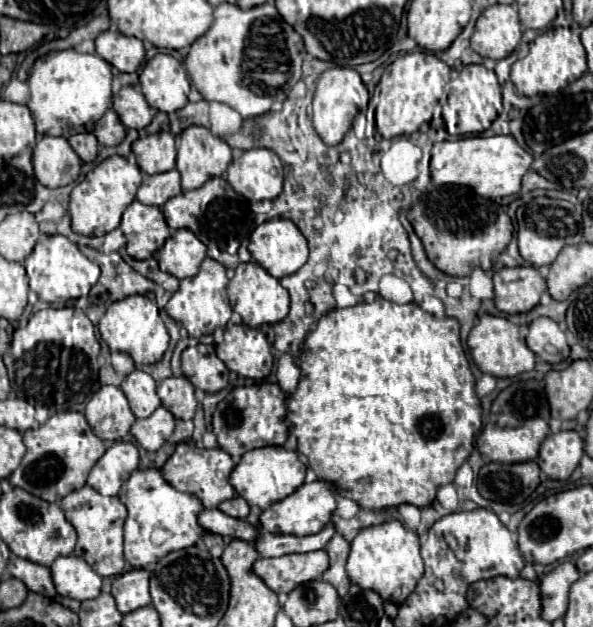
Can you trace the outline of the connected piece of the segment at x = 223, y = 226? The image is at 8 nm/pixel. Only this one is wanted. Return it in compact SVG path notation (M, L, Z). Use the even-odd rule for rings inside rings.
M212 178L198 190L180 192L178 196L170 198L164 204L162 212L170 228L192 230L196 238L208 246L208 256L218 258L218 260L222 256L220 252L236 254L236 250L240 248L238 244L242 244L242 240L248 238L248 234L254 230L254 218L252 218L250 204L240 194L236 194L224 178ZM214 248L218 250L218 254L214 252Z

